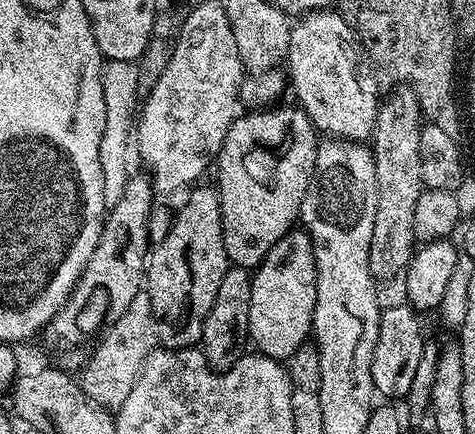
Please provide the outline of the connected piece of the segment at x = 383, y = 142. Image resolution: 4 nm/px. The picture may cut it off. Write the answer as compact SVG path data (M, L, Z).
M401 85L380 100L377 120L371 136L371 150L375 161L377 204L375 229L369 246L369 268L374 280L400 276L411 261L415 250L415 205L425 187L423 168L419 165L419 137L423 126L421 106L413 88Z

